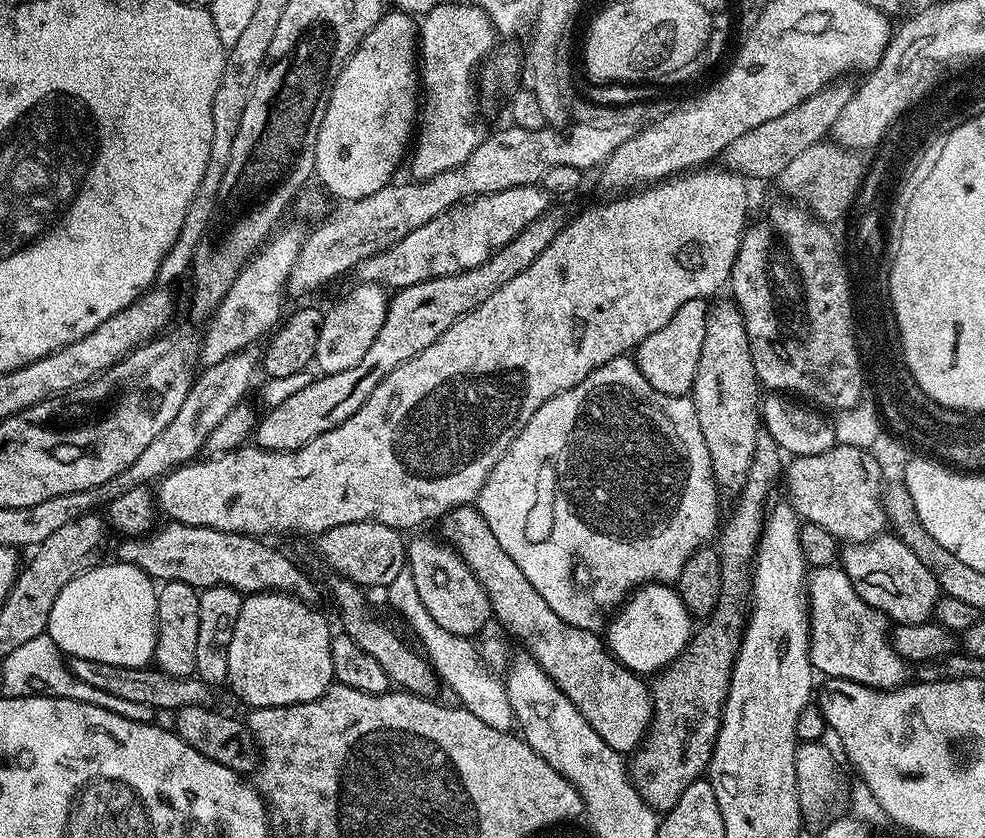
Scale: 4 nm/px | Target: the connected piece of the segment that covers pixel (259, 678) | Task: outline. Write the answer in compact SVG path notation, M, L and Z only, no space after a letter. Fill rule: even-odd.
M282 592L245 595L242 610L238 610L238 622L234 622L234 638L230 638L228 684L238 699L248 703L249 709L314 702L332 687L334 662L330 658L330 646L334 632L328 629L327 618L312 608L315 607L311 603Z

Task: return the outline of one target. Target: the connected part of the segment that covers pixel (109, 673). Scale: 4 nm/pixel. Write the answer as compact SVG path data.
M71 657L67 661L68 669L81 682L86 682L89 686L95 686L98 690L106 690L110 694L118 694L118 698L127 698L129 702L146 702L146 706L163 710L175 710L194 706L195 704L209 703L209 685L195 675L191 676L171 676L161 672L155 666L147 668L127 668L126 666L110 666L101 660L91 660L90 658Z

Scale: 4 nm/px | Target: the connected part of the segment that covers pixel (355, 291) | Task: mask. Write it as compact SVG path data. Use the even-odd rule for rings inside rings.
M357 283L357 288L352 288L332 309L324 312L324 321L318 334L318 346L316 347L315 367L320 367L321 373L350 370L358 365L366 355L366 350L374 343L374 338L378 335L378 330L386 319L387 308L389 303L389 293L382 284Z

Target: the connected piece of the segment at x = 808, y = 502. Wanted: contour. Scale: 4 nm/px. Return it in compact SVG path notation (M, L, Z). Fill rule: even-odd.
M837 443L824 453L792 456L786 464L787 503L801 521L822 527L845 545L874 540L885 531L888 515L884 509L884 476L879 462L871 454L867 448Z

